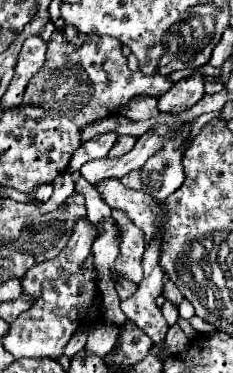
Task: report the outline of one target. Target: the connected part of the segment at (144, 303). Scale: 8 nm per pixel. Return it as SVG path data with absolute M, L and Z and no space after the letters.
M152 239L144 251L144 279L138 285L138 291L122 301L122 311L128 319L132 319L150 339L152 343L162 343L168 331L168 323L164 321L160 309L156 307L156 297L162 293L164 273L158 265L160 255L160 239Z

